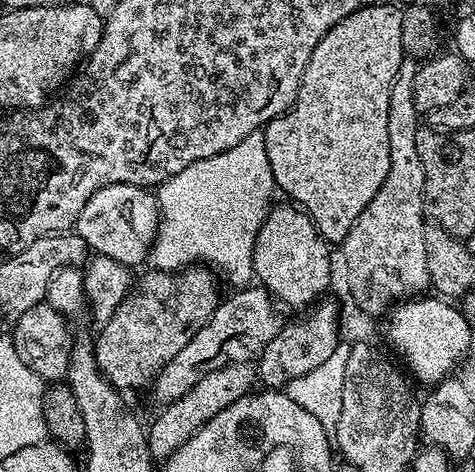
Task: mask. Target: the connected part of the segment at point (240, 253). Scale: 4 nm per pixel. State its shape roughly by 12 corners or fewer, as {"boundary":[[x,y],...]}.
{"boundary":[[264,134],[159,186],[151,268],[254,277]]}

